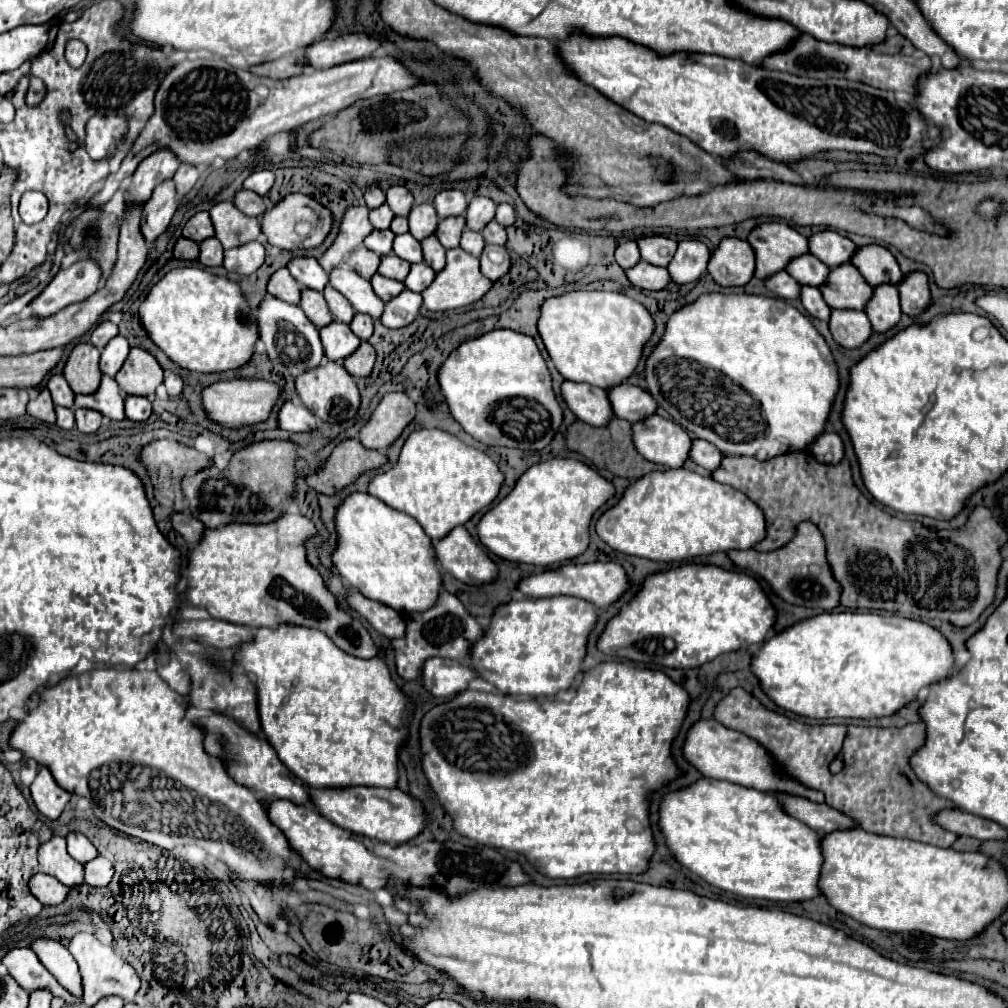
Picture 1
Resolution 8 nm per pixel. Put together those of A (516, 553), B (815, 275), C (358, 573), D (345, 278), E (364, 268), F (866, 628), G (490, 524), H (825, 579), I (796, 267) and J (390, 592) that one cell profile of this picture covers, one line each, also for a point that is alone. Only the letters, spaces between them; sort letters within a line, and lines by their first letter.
A G
B I
C J
D
E
F
H

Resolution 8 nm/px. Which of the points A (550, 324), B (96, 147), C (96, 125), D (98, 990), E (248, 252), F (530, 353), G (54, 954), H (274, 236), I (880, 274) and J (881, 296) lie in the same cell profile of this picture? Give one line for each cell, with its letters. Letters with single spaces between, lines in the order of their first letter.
A
B C
D
E
F
G
H
I
J

